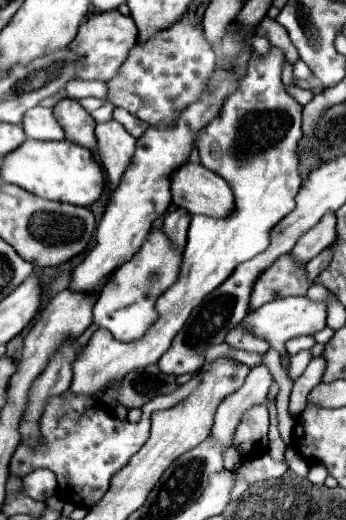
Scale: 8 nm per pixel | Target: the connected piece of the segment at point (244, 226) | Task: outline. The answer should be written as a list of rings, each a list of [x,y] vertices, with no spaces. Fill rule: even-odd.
[[[271,48],[269,56],[265,56],[265,58],[259,58],[259,56],[253,54],[249,64],[247,64],[247,74],[239,82],[237,90],[227,96],[217,118],[201,130],[201,134],[197,136],[197,142],[195,142],[197,150],[199,150],[201,164],[207,170],[219,174],[223,180],[227,180],[231,184],[233,194],[235,194],[233,216],[221,218],[221,220],[207,218],[207,216],[193,216],[191,218],[189,232],[187,232],[187,246],[185,246],[185,252],[183,252],[181,272],[179,272],[177,282],[173,286],[169,286],[167,292],[163,292],[157,298],[157,302],[155,302],[157,320],[147,328],[147,332],[141,338],[131,340],[131,342],[119,342],[119,340],[113,338],[108,330],[97,329],[91,336],[91,340],[87,342],[87,346],[77,348],[77,358],[71,364],[73,366],[73,382],[71,382],[69,390],[63,394],[65,398],[69,398],[69,396],[97,396],[103,390],[107,390],[113,382],[123,380],[129,372],[133,372],[133,368],[145,368],[149,364],[155,364],[169,350],[171,340],[183,328],[191,310],[209,292],[213,292],[235,270],[237,264],[251,260],[253,256],[261,254],[269,246],[271,228],[295,208],[293,198],[295,198],[295,194],[299,192],[299,186],[301,186],[301,176],[299,176],[299,170],[297,170],[295,152],[297,152],[297,142],[303,136],[303,132],[301,132],[301,110],[303,110],[303,106],[283,90],[283,82],[281,82],[283,60],[285,60],[285,56],[279,48]]]

